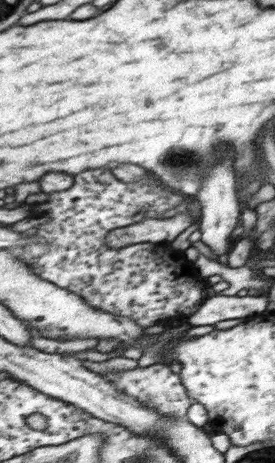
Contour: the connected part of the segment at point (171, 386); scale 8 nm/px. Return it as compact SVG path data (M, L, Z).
M159 363L147 368L135 368L133 370L122 370L122 372L106 372L101 375L116 386L116 390L128 394L130 398L136 398L144 408L150 408L158 412L164 418L183 418L186 414L190 400L184 392L184 387L180 384L178 376L172 372L169 365Z

